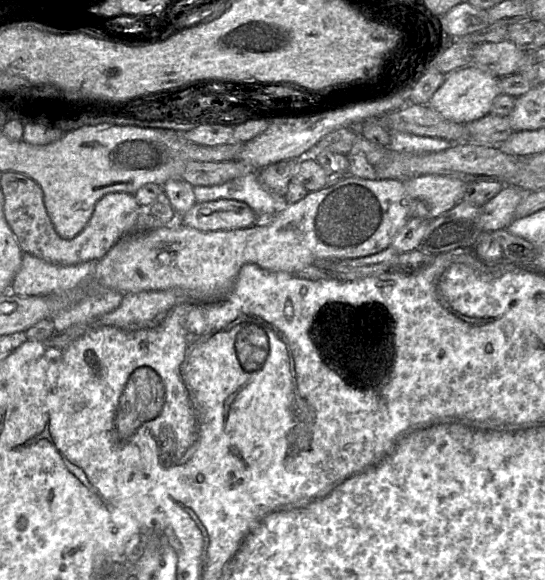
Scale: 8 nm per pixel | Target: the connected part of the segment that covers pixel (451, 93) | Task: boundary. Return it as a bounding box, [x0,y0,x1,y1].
[428,65,501,123]

